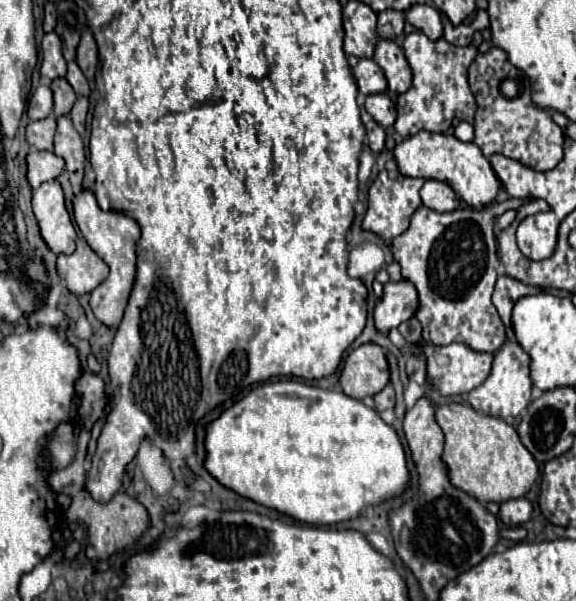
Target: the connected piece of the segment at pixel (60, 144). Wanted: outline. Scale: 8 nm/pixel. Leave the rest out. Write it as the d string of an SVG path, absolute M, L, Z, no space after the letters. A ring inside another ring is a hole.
M62 116L56 120L56 138L54 138L54 154L62 156L66 162L66 172L70 174L70 184L74 188L82 186L82 176L84 176L84 142L80 134L74 130L74 124L70 122L70 116Z

